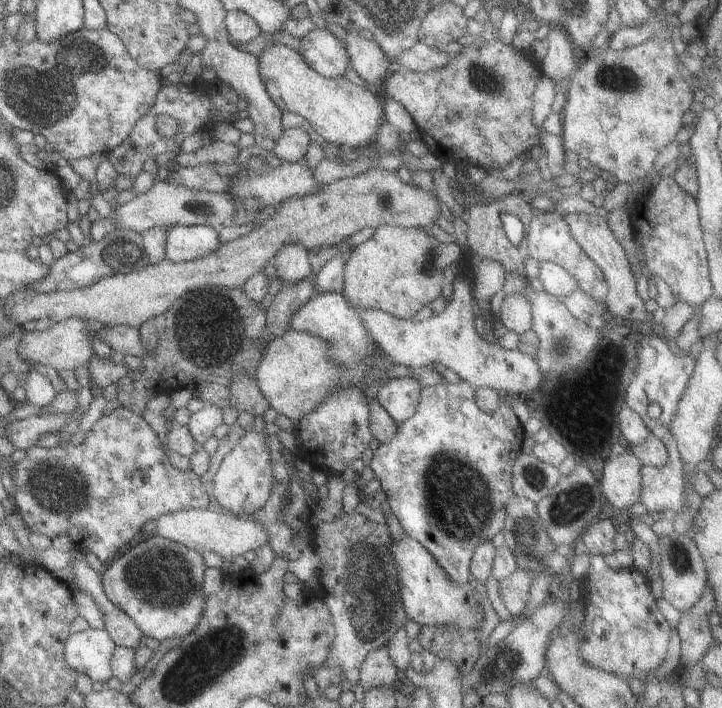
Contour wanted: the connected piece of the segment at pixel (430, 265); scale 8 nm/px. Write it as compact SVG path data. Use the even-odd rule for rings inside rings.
M381 224L372 238L352 248L343 273L342 294L347 302L412 319L423 307L447 293L444 270L458 262L464 250L455 243L438 242L428 229Z

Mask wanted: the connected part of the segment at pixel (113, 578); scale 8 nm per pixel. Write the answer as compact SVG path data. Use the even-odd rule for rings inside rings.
M154 535L117 555L100 573L105 596L131 619L149 643L183 639L198 625L206 605L202 589L206 564L203 554Z

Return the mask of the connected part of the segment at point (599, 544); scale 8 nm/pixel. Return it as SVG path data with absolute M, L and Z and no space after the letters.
M599 517L580 536L584 541L588 553L592 555L606 556L615 552L614 536L616 528L612 521L606 517Z

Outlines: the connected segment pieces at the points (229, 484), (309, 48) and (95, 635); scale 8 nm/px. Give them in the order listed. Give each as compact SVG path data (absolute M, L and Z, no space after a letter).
M246 430L246 434L223 457L214 476L214 498L225 511L235 516L250 516L266 505L273 486L273 461L264 439L264 430Z
M315 27L301 40L298 51L314 72L325 78L344 76L349 57L345 44L334 34Z
M89 627L66 638L63 656L69 668L89 676L98 686L112 677L111 659L116 648L108 632Z

